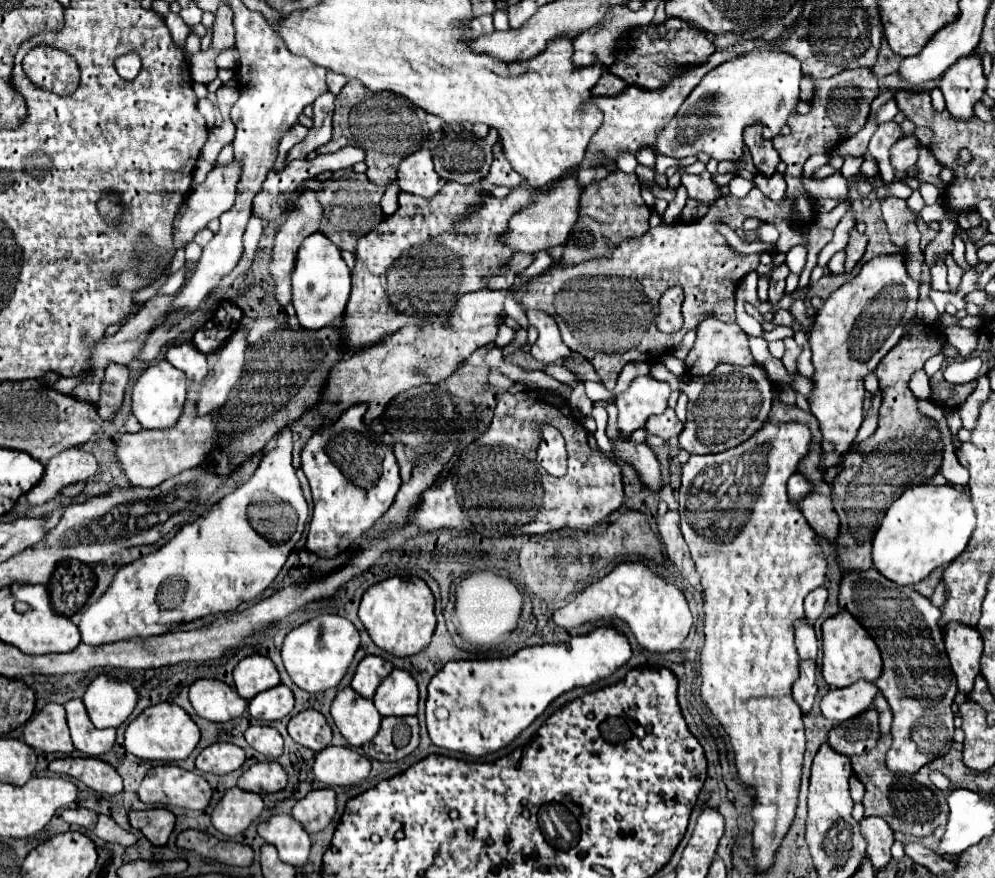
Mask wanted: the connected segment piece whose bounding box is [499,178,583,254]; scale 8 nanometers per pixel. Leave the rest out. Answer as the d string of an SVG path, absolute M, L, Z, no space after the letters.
M575 178L569 180L559 180L557 184L551 186L551 190L541 192L531 206L519 210L507 226L507 232L503 232L501 244L511 248L513 252L523 252L523 254L535 254L539 250L547 250L553 246L561 246L567 242L567 236L571 234L571 228L575 226L577 220L577 208L579 208L579 196L581 188Z

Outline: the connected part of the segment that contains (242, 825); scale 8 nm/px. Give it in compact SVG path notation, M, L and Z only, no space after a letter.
M229 788L213 810L213 826L225 836L237 836L259 818L263 798L255 792Z

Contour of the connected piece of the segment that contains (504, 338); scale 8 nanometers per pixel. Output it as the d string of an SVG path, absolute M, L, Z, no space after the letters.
M501 324L501 326L499 326L499 332L497 332L497 336L495 336L495 344L497 344L499 348L503 348L505 344L509 344L509 342L513 340L513 336L515 336L515 330L509 328L509 326L505 326L505 324Z

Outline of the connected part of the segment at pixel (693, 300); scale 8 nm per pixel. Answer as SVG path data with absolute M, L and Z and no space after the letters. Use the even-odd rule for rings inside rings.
M817 80L815 86L817 86L817 90L815 90L815 102L813 102L811 110L809 110L807 114L795 114L795 116L791 116L791 118L811 118L811 120L795 120L797 124L791 126L791 128L799 128L799 130L803 132L801 138L795 140L793 136L791 136L791 138L785 136L785 138L775 138L775 140L773 140L773 144L779 146L779 156L781 156L781 160L787 164L787 200L785 200L785 202L775 204L775 202L771 202L769 198L765 198L765 196L761 194L761 190L751 190L745 198L735 198L735 196L729 194L729 196L723 196L721 200L717 200L717 204L713 204L701 220L695 220L695 222L691 222L691 224L675 222L675 224L669 224L669 226L649 228L641 238L637 238L637 240L625 240L623 244L619 244L619 248L615 248L615 252L611 252L609 258L607 258L607 256L601 256L599 260L587 260L585 264L559 264L559 262L555 262L555 264L551 264L543 274L535 276L535 278L527 284L527 292L523 294L523 300L521 300L523 308L525 308L525 310L543 310L543 312L547 312L549 316L553 316L555 322L557 322L557 326L559 326L559 330L561 330L561 338L563 338L563 342L565 342L573 352L581 354L583 358L587 358L587 360L595 366L595 370L597 370L597 374L599 374L599 378L601 378L601 382L603 382L603 386L605 386L607 390L613 390L613 388L615 388L617 376L619 376L619 372L621 372L621 368L623 368L625 364L629 364L629 362L649 362L649 364L651 364L651 362L657 360L657 356L661 356L661 354L665 354L667 350L671 350L673 346L681 344L683 336L685 336L689 330L695 328L695 324L697 324L697 316L699 316L699 314L703 314L703 312L715 312L717 318L723 320L723 322L733 322L733 320L735 320L735 286L737 286L739 280L745 278L749 272L757 270L757 266L759 266L759 254L731 254L729 244L727 244L725 238L717 232L717 226L719 226L719 224L727 224L727 226L743 226L745 218L755 216L755 218L759 218L759 220L767 220L769 224L773 224L773 226L779 230L779 234L781 234L777 246L775 246L773 250L769 250L769 252L787 252L787 250L791 250L791 248L797 246L797 244L805 244L803 238L801 238L801 230L803 230L803 228L799 226L799 222L809 222L809 220L813 218L813 202L809 200L809 194L807 194L807 190L805 190L803 184L801 184L801 168L803 168L803 162L805 162L805 158L809 158L811 154L817 154L817 152L831 152L831 150L833 150L833 148L835 148L843 138L845 138L845 134L847 134L847 132L845 132L845 126L849 126L849 122L857 116L857 110L859 110L855 102L847 102L847 100L835 100L835 98L831 98L831 96L829 96L829 84L827 84L827 80ZM671 286L681 286L681 288L685 290L685 306L683 306L685 324L683 324L683 330L681 330L681 332L675 332L675 334L663 334L663 332L657 330L657 326L655 326L657 316L653 316L653 314L657 314L657 302L659 302L661 294L663 294L667 288L671 288Z

